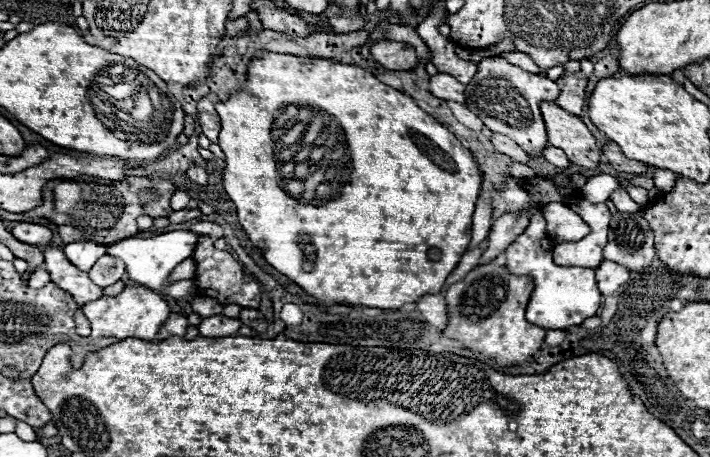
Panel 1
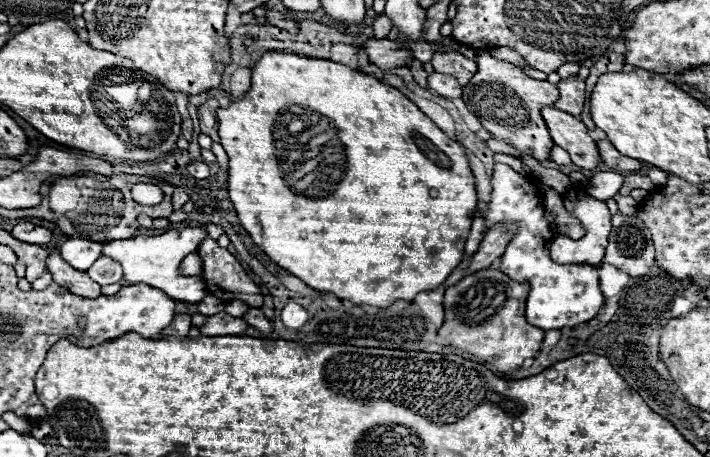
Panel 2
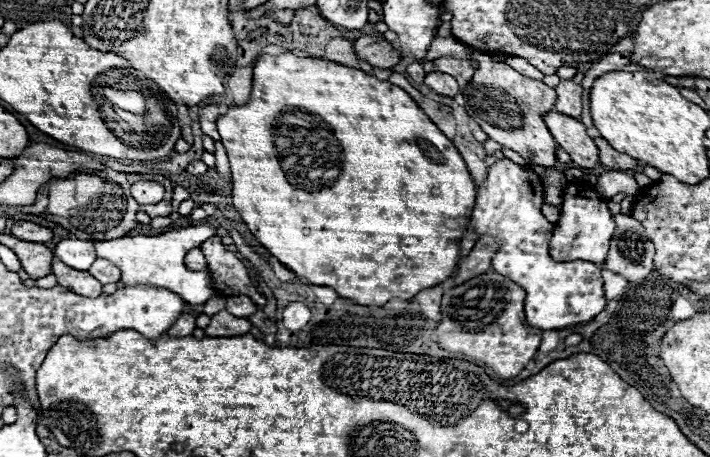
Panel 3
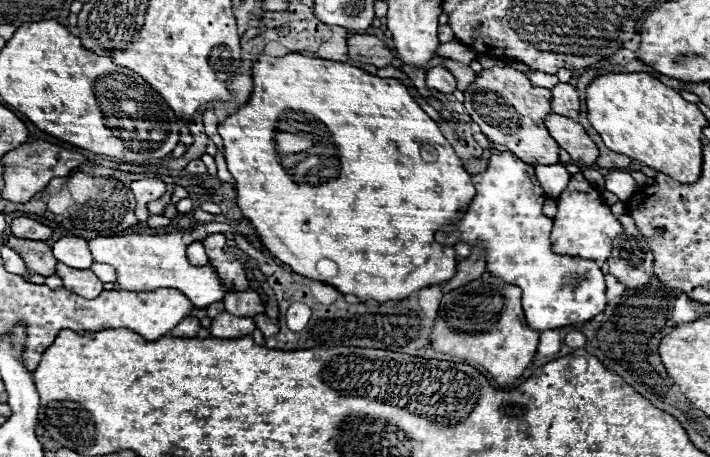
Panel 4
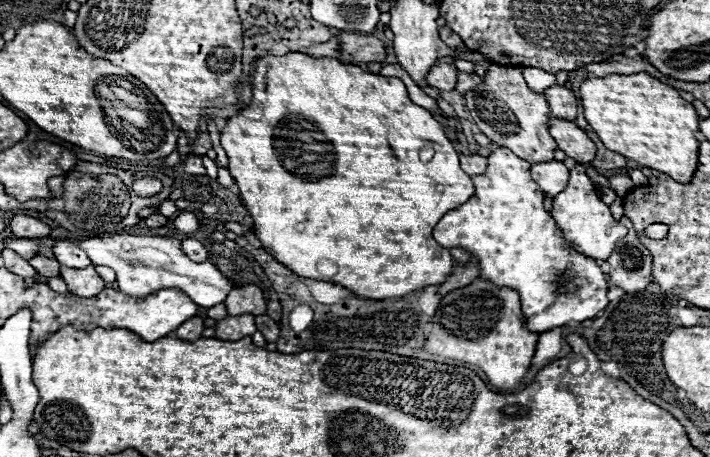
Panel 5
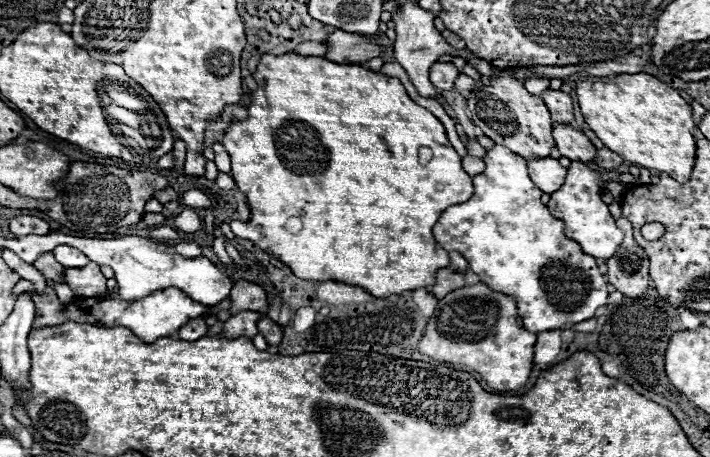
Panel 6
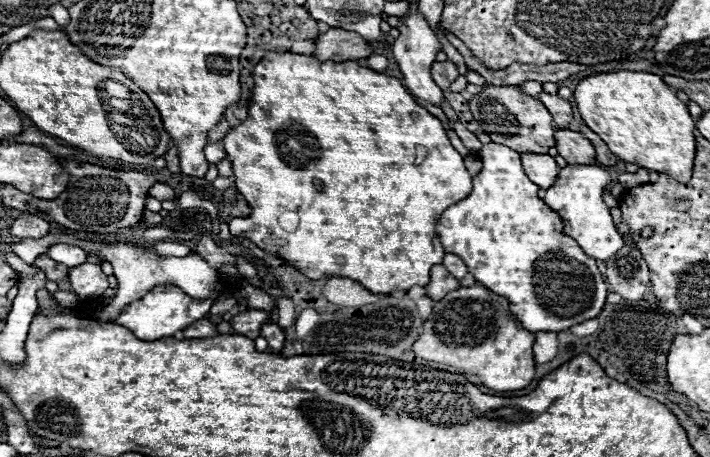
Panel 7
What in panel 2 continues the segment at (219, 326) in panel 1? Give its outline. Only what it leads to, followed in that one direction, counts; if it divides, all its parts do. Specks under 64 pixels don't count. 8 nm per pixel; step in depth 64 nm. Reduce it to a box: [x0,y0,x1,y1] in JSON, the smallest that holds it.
[200,312,248,336]

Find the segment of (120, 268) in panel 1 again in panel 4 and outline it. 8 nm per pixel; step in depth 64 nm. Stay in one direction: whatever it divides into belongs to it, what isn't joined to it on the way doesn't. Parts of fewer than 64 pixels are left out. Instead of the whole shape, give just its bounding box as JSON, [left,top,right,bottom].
[90,262,116,282]

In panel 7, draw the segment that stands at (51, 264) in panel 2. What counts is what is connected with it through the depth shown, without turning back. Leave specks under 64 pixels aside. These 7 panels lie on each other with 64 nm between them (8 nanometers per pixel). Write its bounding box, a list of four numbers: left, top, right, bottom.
[70,262,108,298]

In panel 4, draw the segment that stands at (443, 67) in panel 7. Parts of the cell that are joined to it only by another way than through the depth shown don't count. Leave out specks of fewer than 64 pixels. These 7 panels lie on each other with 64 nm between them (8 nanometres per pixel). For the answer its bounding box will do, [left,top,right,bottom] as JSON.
[426,66,456,94]

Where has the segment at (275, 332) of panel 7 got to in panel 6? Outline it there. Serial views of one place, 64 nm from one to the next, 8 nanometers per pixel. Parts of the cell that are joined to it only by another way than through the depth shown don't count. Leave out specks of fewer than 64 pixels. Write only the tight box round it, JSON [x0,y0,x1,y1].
[258,316,282,346]

